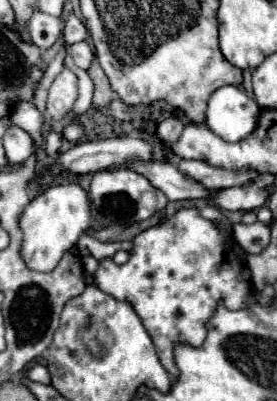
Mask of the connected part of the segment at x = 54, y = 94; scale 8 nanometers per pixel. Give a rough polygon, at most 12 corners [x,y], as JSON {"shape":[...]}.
{"shape":[[63,67],[47,97],[49,117],[67,117],[77,99],[77,77]]}

